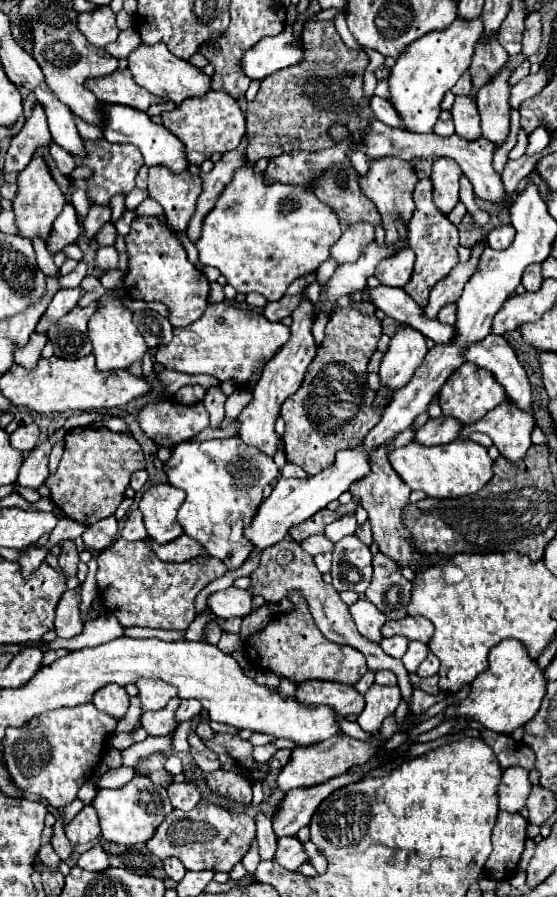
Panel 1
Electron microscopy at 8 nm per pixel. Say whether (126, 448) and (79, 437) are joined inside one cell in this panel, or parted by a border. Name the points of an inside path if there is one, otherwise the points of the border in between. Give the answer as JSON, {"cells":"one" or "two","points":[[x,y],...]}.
{"cells":"one","points":[[86,446]]}

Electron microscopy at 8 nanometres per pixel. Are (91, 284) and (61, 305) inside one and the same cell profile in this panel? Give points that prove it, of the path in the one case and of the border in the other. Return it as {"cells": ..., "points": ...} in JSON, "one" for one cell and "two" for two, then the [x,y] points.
{"cells":"two","points":[[78,305],[78,302],[84,297],[85,294],[85,290],[81,287],[81,285]]}

